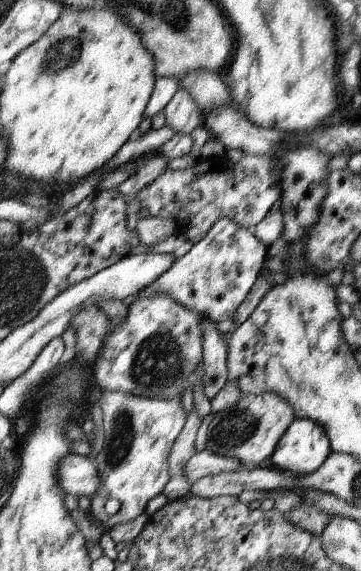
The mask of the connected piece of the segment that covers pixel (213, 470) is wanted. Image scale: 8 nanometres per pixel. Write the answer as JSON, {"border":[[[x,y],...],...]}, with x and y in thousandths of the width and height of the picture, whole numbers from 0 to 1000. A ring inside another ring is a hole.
{"border":[[[576,786],[546,790],[507,820],[507,828],[526,846],[548,837],[612,828],[651,827],[676,818],[657,800],[626,800]]]}

